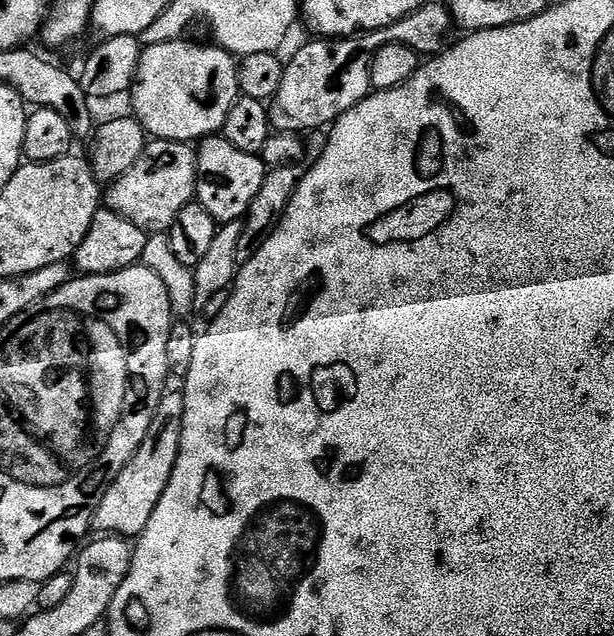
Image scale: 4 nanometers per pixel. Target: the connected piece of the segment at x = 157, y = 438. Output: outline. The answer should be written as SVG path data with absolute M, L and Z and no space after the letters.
M165 391L158 402L158 410L150 422L150 430L138 446L134 458L118 474L118 478L108 488L108 493L96 511L94 528L100 534L115 534L121 538L135 538L146 530L146 522L150 522L150 514L154 514L154 506L162 498L166 486L170 482L170 474L178 462L180 438L182 436L182 414L184 413L183 391Z

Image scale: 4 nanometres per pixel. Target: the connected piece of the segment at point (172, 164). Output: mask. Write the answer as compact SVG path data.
M149 139L144 145L144 152L122 178L118 178L113 184L107 185L102 200L107 211L117 212L126 222L132 222L134 226L143 228L152 234L164 234L172 227L178 214L188 204L193 203L196 195L196 153L191 143L183 144L177 140Z

